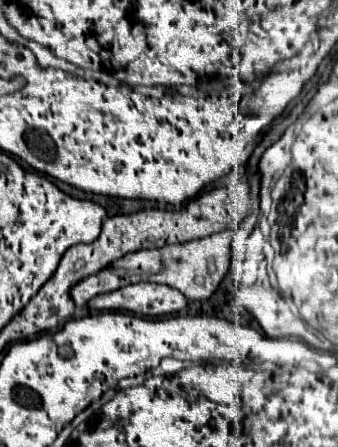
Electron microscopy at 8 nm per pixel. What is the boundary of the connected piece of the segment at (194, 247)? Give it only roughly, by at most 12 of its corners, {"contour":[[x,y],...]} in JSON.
{"contour":[[235,229],[125,255],[73,287],[77,307],[151,281],[209,299]]}

